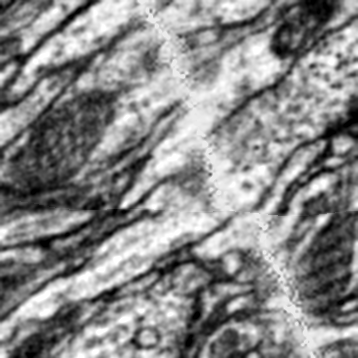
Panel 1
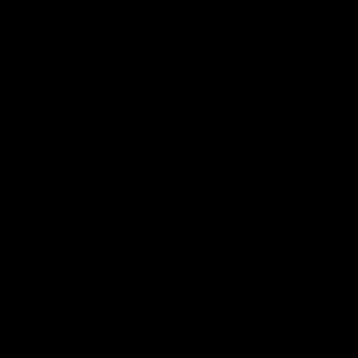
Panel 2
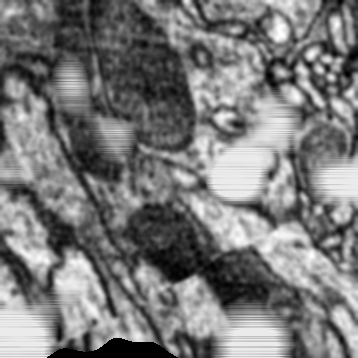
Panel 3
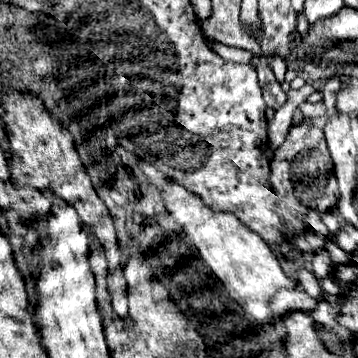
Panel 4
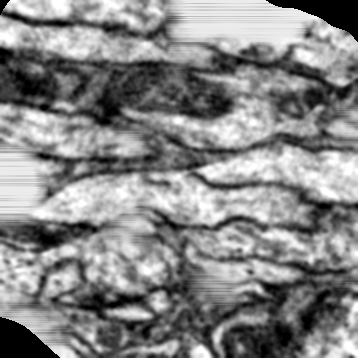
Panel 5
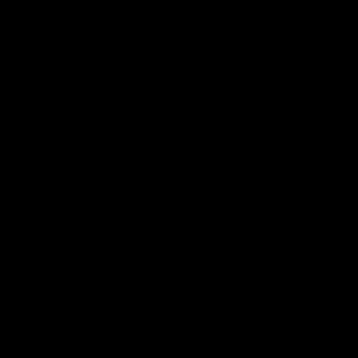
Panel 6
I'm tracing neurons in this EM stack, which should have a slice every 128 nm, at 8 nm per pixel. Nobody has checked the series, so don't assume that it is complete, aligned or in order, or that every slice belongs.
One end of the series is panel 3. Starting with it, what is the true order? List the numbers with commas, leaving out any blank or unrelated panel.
3, 4, 1, 5

